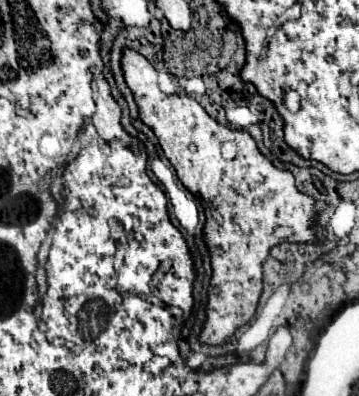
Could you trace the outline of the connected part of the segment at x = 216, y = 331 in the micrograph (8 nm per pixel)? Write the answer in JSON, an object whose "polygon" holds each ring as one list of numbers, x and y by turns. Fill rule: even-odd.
{"polygon":[[124,51,122,57,122,69,128,87,134,93,136,105,140,107,140,119,152,127,156,133,162,151,166,153,168,161,174,165,178,179,182,185,200,199,206,215,206,225,204,225,204,239,210,249,212,257,212,281,210,281,210,291,208,291,208,307,206,307,206,323,202,329,202,343,208,345,222,345,226,339,244,323,248,323,254,317,258,297,262,293,262,263,268,255,268,251,282,243,290,241,284,235,280,235,282,229,290,229,292,241,320,241,324,239,320,235,320,229,314,227,314,199,300,193,294,185,294,175,288,169,278,169,272,165,268,157,260,153,256,147,254,139,246,131,232,131,218,121,214,121,202,105,188,97,188,95,166,95,160,91,158,81,156,81,156,69,148,63,146,57,138,55,136,51],[224,141,234,141,236,143,236,157,234,159,224,159,220,149]]}

